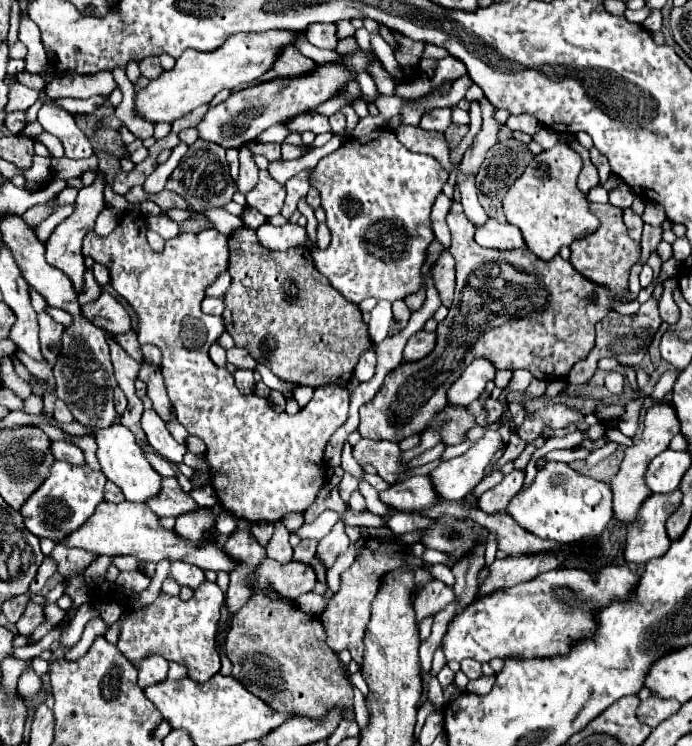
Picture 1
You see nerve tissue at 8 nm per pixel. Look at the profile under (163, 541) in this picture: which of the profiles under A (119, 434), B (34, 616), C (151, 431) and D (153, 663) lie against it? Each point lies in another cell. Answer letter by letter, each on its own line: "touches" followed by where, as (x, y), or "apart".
A: touches (134, 502)
B: apart
C: apart
D: apart

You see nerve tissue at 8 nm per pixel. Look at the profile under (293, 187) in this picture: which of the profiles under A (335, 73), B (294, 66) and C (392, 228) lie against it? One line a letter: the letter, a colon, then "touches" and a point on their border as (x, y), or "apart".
A: apart
B: apart
C: touches (309, 178)

